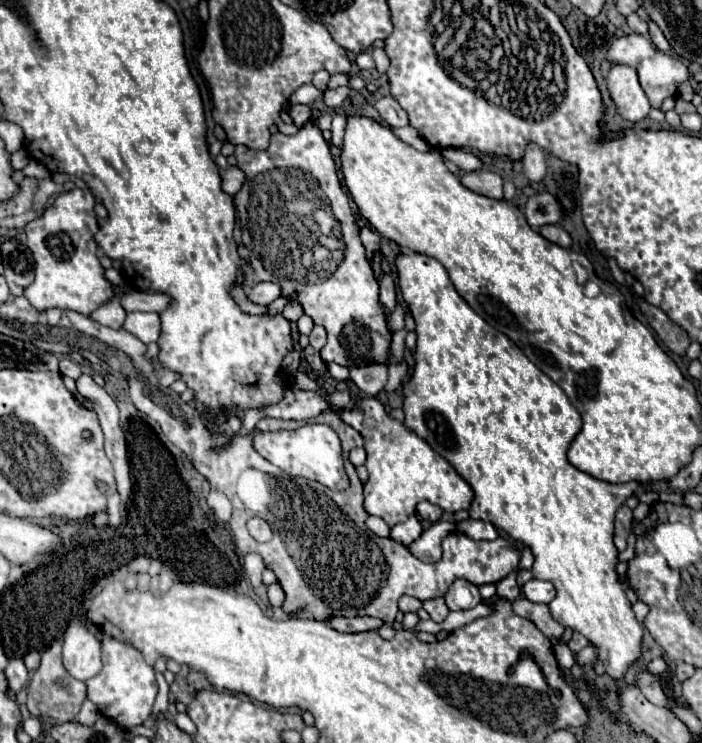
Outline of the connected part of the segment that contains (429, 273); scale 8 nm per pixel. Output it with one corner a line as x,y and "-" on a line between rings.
410,253
410,255
400,255
396,259
398,265
398,283
400,283
400,291
404,301
408,303
414,321
416,321
416,335
418,335
418,343
416,343
416,365
414,365
414,373
410,377
410,381
404,385
404,413
406,413
406,427
416,431
436,453
440,453
456,471
458,475
468,481
468,485
474,489
474,501
468,510
469,517
474,519
486,519
490,523
494,523
498,529
504,529
512,539
522,541
524,545
528,545
532,549
534,555
534,565
532,565
532,573
536,579
546,579
556,587
556,597
550,601
550,613
552,617
564,625
570,627
572,631
584,635
588,639
590,645
594,645
598,649
596,655
596,665
594,665
594,673
596,675
610,675
612,679
622,679
628,671
628,667
632,663
636,663
642,657
642,635
644,635
644,627
636,621
634,613
632,613
632,605
626,599
626,589
622,579
616,573
616,563
618,563
618,551
614,547
614,517
618,507
636,493
636,489
640,485
636,483
622,483
622,485
612,485
606,481
598,481
594,477
590,477
588,473
578,471
574,465
568,463
566,451
568,445
574,441
574,437
580,433
582,429
582,417
576,411
576,407
568,401
568,397
564,395
564,391
560,391
560,387
556,387
556,383
552,383
552,379
548,379
548,375
544,375
534,363
530,363
530,359
506,337
500,335
496,329
492,331
492,327
488,327
488,323
456,293
454,285
448,279
448,271
444,269
444,265
440,265
436,259
428,257
428,255
420,255
420,253

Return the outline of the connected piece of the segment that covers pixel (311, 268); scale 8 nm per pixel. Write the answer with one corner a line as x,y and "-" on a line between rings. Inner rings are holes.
308,119
296,135
274,133
270,147
264,151
236,145
234,155
238,167
248,175
248,181
234,197
250,195
250,199
246,199
246,221
242,221
242,241
250,249
252,261
262,261
262,265
256,265
256,271
252,267
244,277
244,289
246,285
254,285
256,273
256,283
274,281
282,285
284,295
298,293
296,301
302,303
304,313
310,315
316,325
326,327
327,342
320,351
323,361
348,369
356,367
354,363
360,367
366,363
386,365
392,331
388,329
388,315
378,297
380,285
360,241
348,195
336,175
334,157
322,131
314,125
314,119
-
304,171
312,171
314,177
-
286,203
306,207
304,217
310,215
320,229
308,231
304,221
288,217

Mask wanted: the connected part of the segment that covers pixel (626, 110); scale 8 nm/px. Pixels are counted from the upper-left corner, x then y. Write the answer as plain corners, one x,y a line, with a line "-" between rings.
612,67
608,75
608,93
618,109
618,113
630,121
638,123
650,113
648,97
644,95
636,71
632,67

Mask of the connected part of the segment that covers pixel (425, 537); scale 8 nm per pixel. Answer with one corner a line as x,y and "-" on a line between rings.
438,521
434,525
430,525
414,543
410,543
408,549
420,561
424,561
424,563
436,563
436,561
440,561
440,555
442,555
442,547
440,547
442,539
448,533
452,533
454,529
456,529
454,523

